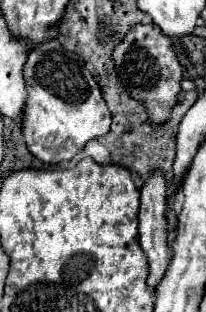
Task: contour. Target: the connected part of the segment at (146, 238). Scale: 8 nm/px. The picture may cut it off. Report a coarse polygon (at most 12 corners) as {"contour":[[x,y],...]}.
{"contour":[[154,171],[140,193],[140,243],[156,289],[170,263],[166,181]]}

